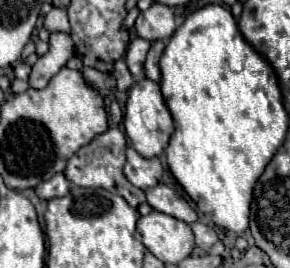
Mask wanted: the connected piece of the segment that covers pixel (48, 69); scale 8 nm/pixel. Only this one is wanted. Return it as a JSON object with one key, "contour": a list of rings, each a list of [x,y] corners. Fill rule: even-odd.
{"contour":[[[54,32],[50,34],[50,48],[44,56],[38,58],[38,62],[32,66],[30,72],[30,86],[32,88],[42,88],[46,86],[46,82],[58,74],[60,68],[66,66],[66,62],[74,56],[74,42],[70,38],[70,34],[66,32]]]}

